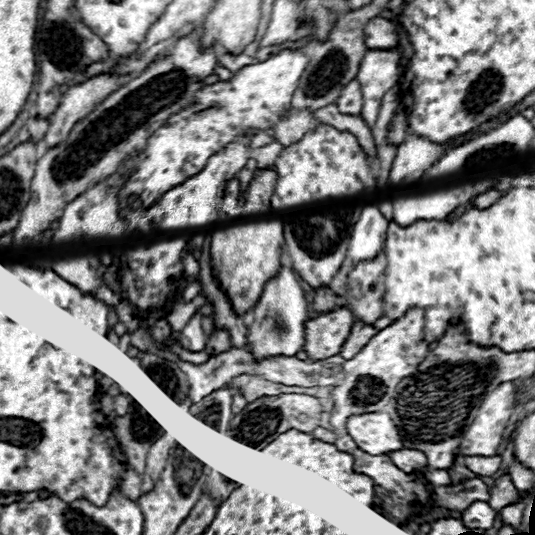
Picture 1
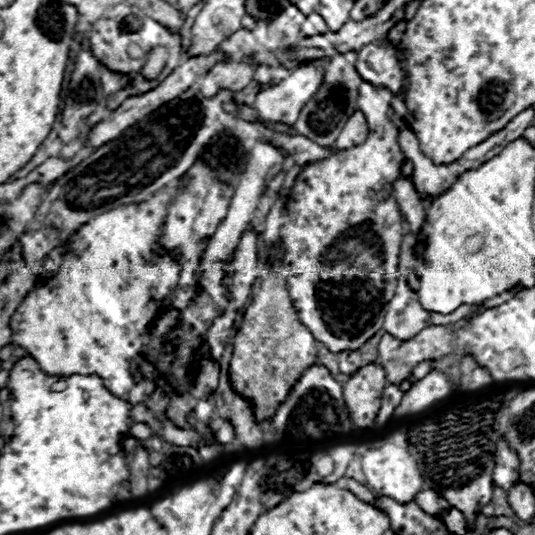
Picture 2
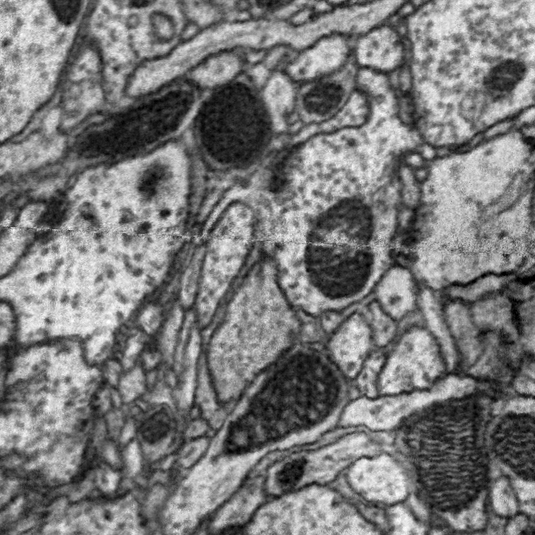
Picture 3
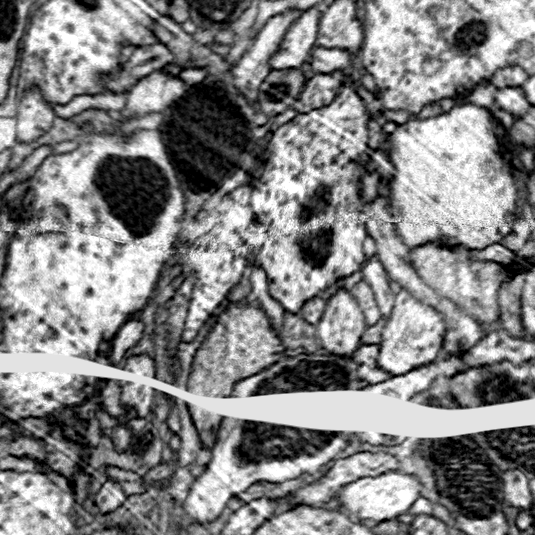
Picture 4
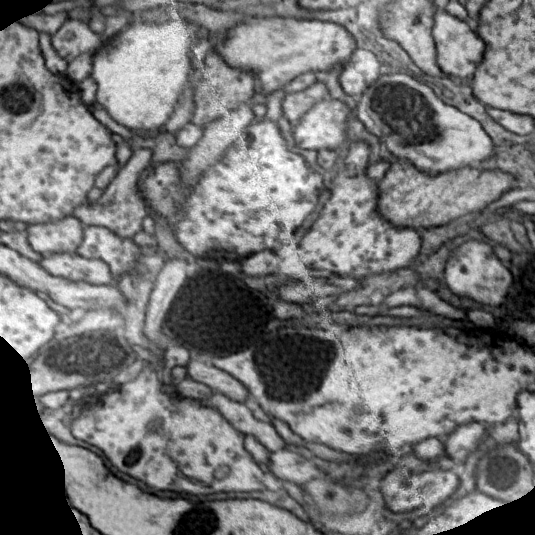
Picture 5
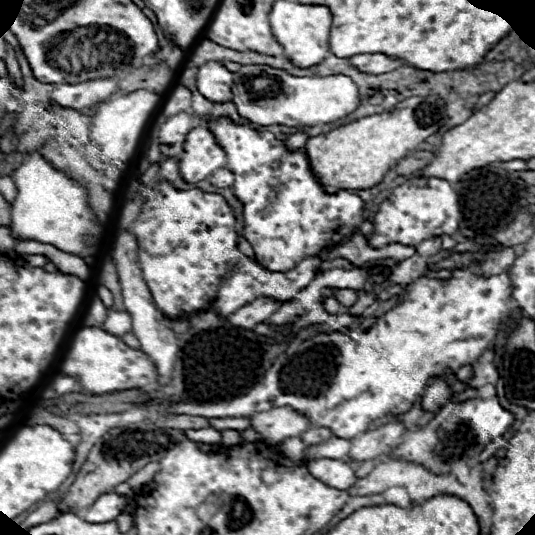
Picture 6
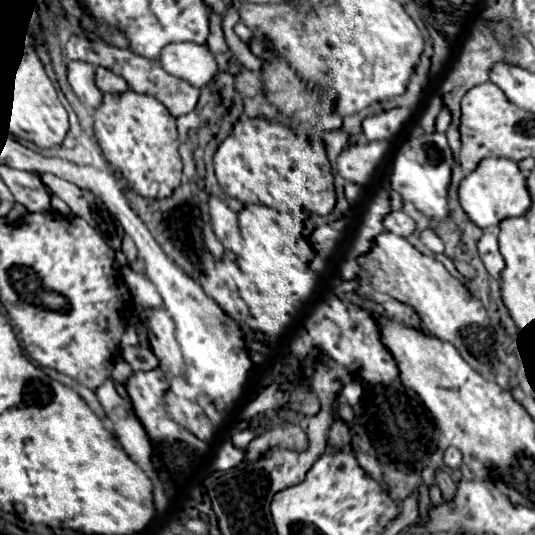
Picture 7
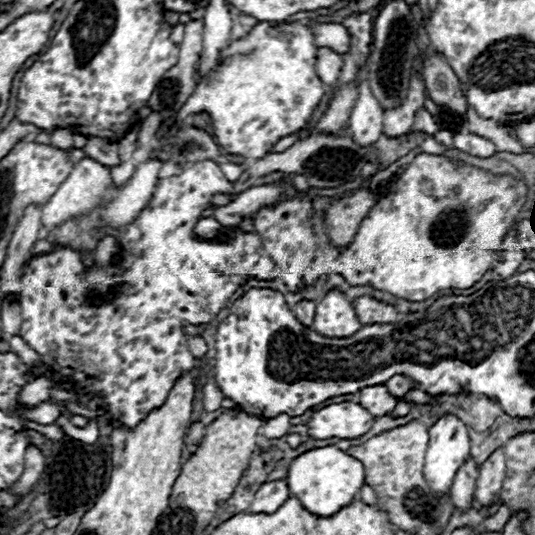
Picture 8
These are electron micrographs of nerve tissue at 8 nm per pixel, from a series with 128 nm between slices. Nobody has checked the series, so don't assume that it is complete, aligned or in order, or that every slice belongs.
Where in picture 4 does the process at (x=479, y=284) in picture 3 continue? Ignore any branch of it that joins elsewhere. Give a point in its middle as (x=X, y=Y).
(x=498, y=253)

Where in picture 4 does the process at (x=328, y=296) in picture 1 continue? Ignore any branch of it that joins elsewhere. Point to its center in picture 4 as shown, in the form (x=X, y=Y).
(x=313, y=311)

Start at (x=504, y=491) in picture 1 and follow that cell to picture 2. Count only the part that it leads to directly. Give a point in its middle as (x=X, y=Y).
(x=525, y=504)

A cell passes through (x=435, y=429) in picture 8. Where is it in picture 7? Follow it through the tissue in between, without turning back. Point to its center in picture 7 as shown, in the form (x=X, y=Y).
(x=526, y=89)

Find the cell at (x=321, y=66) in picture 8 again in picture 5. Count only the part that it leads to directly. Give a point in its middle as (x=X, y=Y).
(x=65, y=235)

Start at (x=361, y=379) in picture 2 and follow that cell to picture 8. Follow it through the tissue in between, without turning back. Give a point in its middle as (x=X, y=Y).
(x=335, y=316)

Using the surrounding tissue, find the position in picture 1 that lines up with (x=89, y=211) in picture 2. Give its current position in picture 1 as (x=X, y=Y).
(x=71, y=184)

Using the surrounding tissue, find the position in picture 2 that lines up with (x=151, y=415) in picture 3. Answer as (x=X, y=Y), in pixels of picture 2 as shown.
(x=170, y=458)

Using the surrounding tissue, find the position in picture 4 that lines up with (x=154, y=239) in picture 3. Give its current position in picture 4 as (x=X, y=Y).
(x=137, y=250)

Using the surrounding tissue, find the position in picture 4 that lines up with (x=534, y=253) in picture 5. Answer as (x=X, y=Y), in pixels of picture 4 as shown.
(x=131, y=460)

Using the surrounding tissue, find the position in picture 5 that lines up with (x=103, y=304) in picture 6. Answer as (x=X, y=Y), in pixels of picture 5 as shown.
(x=144, y=213)

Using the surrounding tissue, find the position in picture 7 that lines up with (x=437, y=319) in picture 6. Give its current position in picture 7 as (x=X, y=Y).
(x=270, y=404)

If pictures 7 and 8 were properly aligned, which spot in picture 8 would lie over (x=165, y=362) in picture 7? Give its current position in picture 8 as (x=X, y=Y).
(x=74, y=180)

